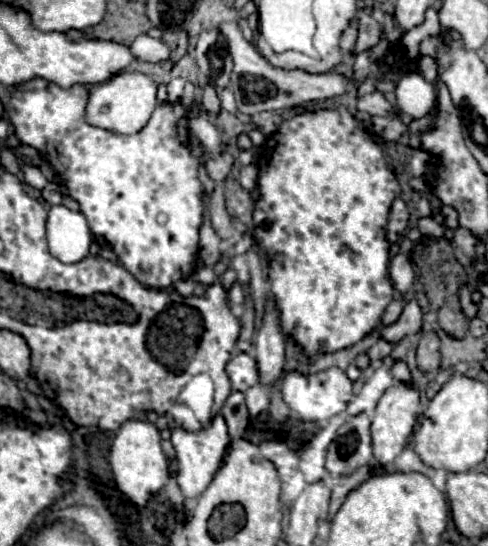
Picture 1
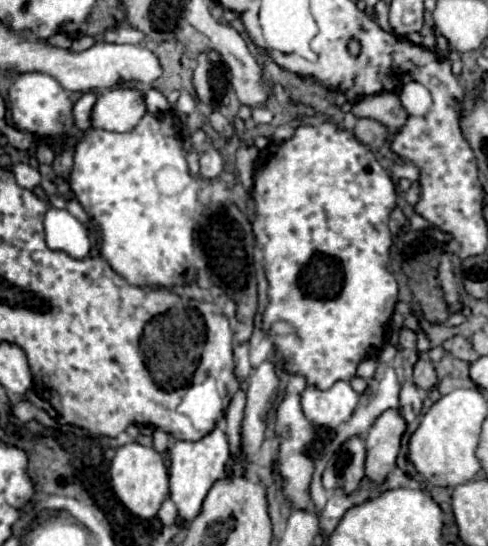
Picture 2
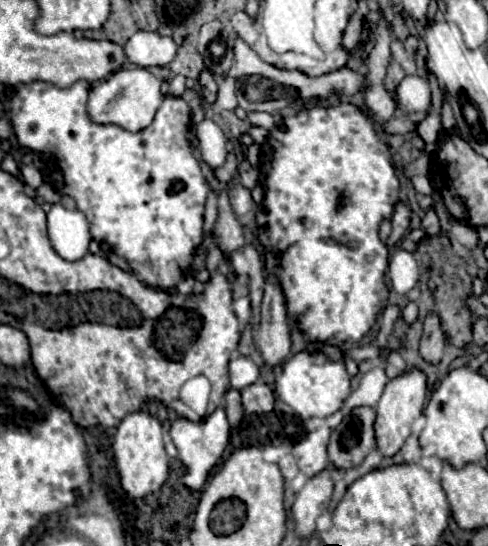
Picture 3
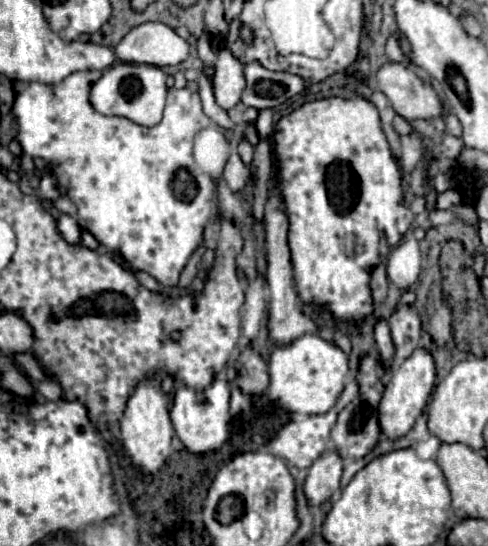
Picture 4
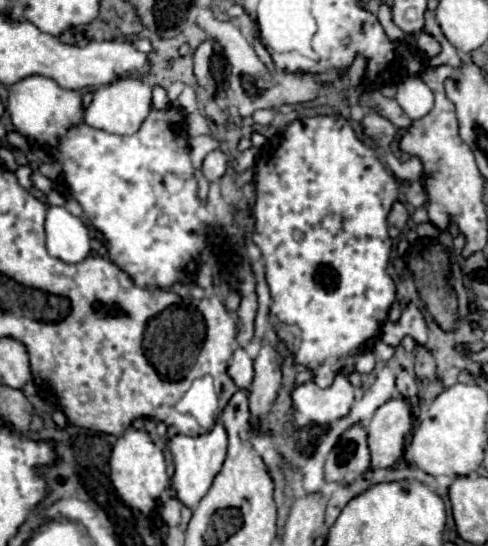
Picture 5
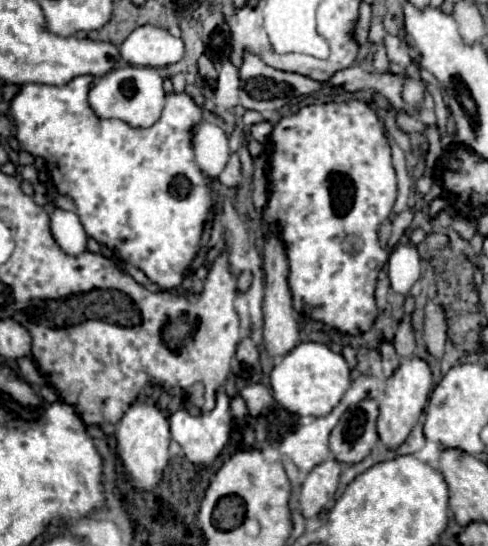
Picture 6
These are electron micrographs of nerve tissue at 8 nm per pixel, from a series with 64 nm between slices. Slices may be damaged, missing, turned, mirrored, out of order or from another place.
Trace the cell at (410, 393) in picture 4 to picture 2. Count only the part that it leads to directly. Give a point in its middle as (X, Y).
(383, 441)

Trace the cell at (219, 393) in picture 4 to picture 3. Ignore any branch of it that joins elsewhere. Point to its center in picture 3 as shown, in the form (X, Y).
(200, 445)

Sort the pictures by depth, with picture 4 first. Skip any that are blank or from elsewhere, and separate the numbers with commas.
4, 6, 3, 1, 5, 2

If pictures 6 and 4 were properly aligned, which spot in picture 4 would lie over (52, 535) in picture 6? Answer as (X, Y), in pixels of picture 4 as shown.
(52, 535)

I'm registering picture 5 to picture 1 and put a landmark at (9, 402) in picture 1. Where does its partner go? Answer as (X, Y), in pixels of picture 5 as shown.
(9, 402)

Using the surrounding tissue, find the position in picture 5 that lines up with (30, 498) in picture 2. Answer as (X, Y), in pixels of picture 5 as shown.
(30, 498)

